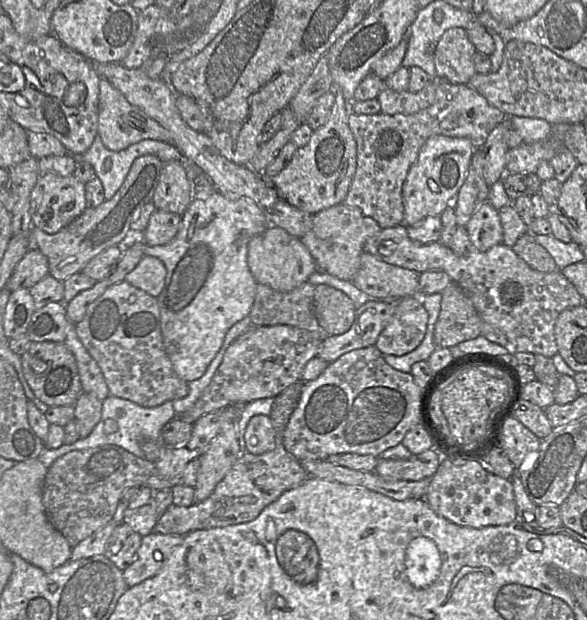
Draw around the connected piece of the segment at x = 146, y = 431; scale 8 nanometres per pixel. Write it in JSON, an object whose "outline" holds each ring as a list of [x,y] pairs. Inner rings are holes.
{"outline":[[[109,396],[102,401],[102,417],[98,422],[91,434],[85,438],[80,438],[73,444],[63,444],[57,449],[47,449],[45,446],[37,459],[45,466],[49,467],[56,459],[71,452],[81,451],[91,448],[96,448],[104,445],[115,445],[123,448],[124,450],[134,454],[137,457],[144,459],[144,453],[141,449],[141,443],[143,440],[151,440],[156,442],[161,441],[162,428],[176,417],[176,413],[173,407],[173,401],[167,401],[159,406],[147,408],[140,406],[130,400],[118,398],[115,396]],[[106,420],[114,420],[117,423],[118,430],[113,434],[105,434],[104,422]]]}

